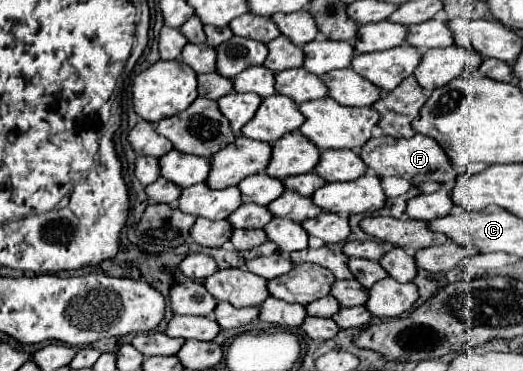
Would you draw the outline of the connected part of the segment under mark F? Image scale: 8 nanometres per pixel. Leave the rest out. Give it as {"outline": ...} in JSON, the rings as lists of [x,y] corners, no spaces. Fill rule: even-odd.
{"outline":[[[413,135],[409,139],[395,139],[395,137],[371,137],[359,151],[361,161],[369,167],[375,169],[379,177],[387,177],[387,175],[397,175],[407,179],[413,185],[419,185],[423,181],[453,181],[457,179],[457,171],[451,169],[451,165],[447,165],[447,157],[443,157],[443,151],[439,149],[439,145],[435,145],[435,141],[431,141],[429,137],[419,137]]]}

